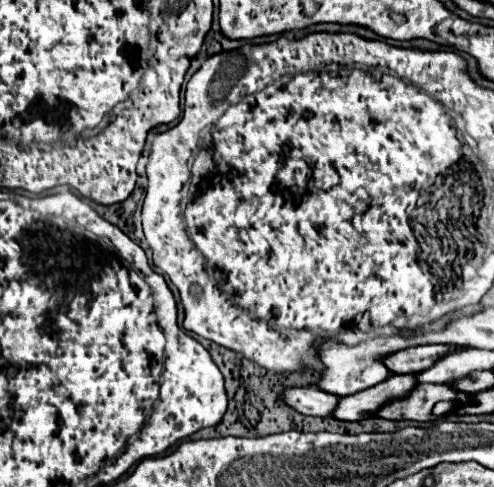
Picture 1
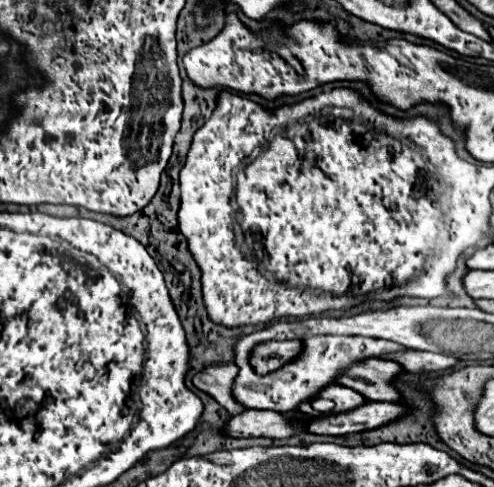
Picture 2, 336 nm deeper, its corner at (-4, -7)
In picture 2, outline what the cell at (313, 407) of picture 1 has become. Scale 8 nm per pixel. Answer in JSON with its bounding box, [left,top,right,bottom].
[194,363,246,415]

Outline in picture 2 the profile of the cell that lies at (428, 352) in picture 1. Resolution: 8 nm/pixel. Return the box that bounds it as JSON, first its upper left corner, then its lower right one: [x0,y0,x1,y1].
[250,341,304,375]

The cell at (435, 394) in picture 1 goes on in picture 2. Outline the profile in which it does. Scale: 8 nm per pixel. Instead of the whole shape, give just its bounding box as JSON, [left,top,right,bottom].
[318,385,366,415]

